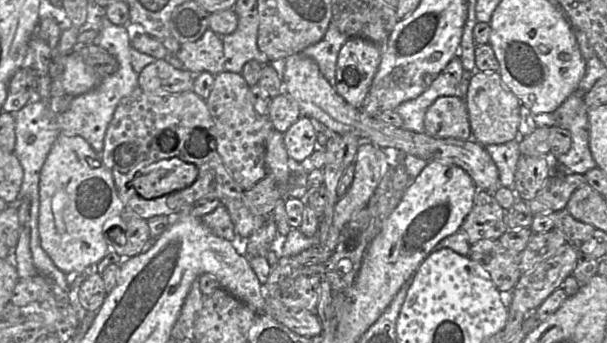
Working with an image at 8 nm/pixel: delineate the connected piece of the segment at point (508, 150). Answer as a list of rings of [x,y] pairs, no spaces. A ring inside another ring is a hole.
[[[519,139],[504,144],[490,144],[483,147],[490,154],[498,168],[499,186],[514,190],[514,177],[518,159],[521,155]]]

